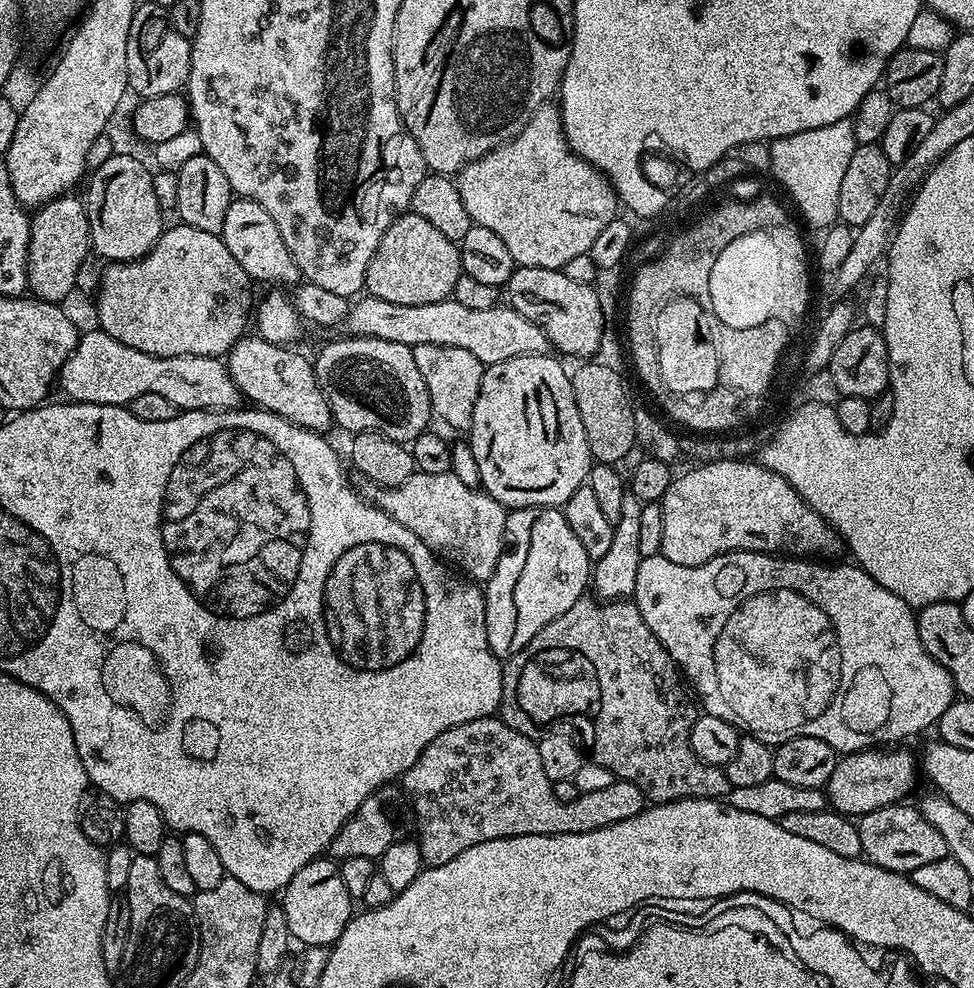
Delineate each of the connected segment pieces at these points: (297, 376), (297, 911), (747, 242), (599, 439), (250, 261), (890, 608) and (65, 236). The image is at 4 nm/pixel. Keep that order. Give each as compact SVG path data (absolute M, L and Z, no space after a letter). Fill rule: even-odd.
M248 334L241 338L233 348L228 351L226 363L230 378L234 378L234 386L238 386L241 397L249 405L257 408L263 408L265 412L273 412L282 418L286 418L291 424L302 426L311 432L321 434L327 433L328 427L333 427L334 421L332 411L326 402L326 394L318 386L316 369L313 361L308 360L300 352L295 352L295 347L285 346L283 344L271 344L269 340L261 340L259 335Z
M317 858L302 866L298 874L290 878L290 882L284 885L282 893L282 905L286 914L286 921L289 927L291 939L300 946L331 946L346 930L346 926L351 922L354 915L354 898L350 890L346 890L346 885L342 883L340 865L332 858Z
M777 222L769 224L763 228L756 228L752 232L742 234L736 240L729 240L723 245L724 249L715 253L715 260L712 268L709 270L709 282L706 285L706 296L708 292L708 300L712 303L712 312L721 320L723 327L727 328L748 328L760 327L764 328L771 322L782 322L789 326L795 325L795 320L800 320L808 312L808 295L812 292L812 280L808 277L808 260L810 264L810 248L804 245L804 240L792 228L787 228L787 223Z
M584 362L580 369L577 372L573 371L571 373L572 377L572 389L574 390L574 402L578 406L578 414L582 418L582 430L586 430L586 442L590 446L590 454L592 455L593 461L597 464L611 464L613 466L619 465L619 460L624 460L628 455L631 454L632 448L637 447L636 443L636 427L634 426L634 401L628 397L628 388L624 385L624 380L611 368L608 364L592 364L596 362Z
M243 198L232 199L226 210L222 239L226 250L230 250L230 254L238 258L242 270L246 270L249 280L269 280L272 286L276 286L279 280L297 279L296 264L286 250L286 242L282 242L282 234L278 234L278 226L274 226L274 218L270 218L270 214L266 214L258 202Z
M733 550L723 554L717 554L712 560L708 560L704 564L675 564L670 562L662 554L655 556L646 556L641 559L638 566L638 574L636 575L636 590L634 593L634 603L639 608L642 618L646 622L646 626L652 633L660 639L660 645L671 654L676 662L676 667L686 677L687 683L694 689L695 695L700 695L699 703L704 703L703 711L709 716L717 716L722 718L726 723L733 724L741 733L747 734L761 740L762 743L769 746L775 746L786 742L790 738L798 738L799 736L809 736L810 738L822 738L822 742L826 742L832 748L835 748L837 753L847 754L850 752L863 752L871 749L873 746L892 746L897 742L904 742L907 736L916 736L919 732L924 732L928 727L939 725L942 714L946 714L946 706L950 706L954 697L957 695L955 684L952 682L952 675L946 671L938 661L922 646L922 638L918 634L918 626L916 625L917 613L914 611L913 605L907 604L900 596L895 596L890 590L886 590L882 585L869 576L863 568L859 566L851 566L852 568L823 568L820 564L811 564L808 560L779 560L779 555L769 554L766 552L746 552L743 550Z
M65 194L39 205L31 213L30 223L27 291L37 300L60 304L75 290L80 267L90 256L92 239L88 229L88 209L81 197L79 200L76 194Z

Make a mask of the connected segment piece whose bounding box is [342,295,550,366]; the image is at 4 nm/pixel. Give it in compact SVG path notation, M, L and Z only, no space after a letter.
M365 295L360 299L349 307L348 316L342 321L342 328L345 328L343 331L349 336L365 336L366 338L382 338L386 342L402 342L411 349L427 344L454 346L458 350L470 350L470 354L474 354L474 358L478 358L485 366L506 362L506 358L538 356L547 353L550 348L547 334L538 326L534 326L530 318L522 318L522 314L518 314L511 306L497 306L490 310L469 310L468 307L462 306L462 302L451 298L442 302L426 302L426 306L402 306L398 302L386 302L386 298L370 295Z

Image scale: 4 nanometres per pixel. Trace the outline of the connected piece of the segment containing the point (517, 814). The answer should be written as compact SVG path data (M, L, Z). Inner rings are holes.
M495 715L483 716L474 722L462 722L434 738L426 750L406 770L402 777L404 788L412 799L412 812L416 815L416 833L414 839L422 850L422 858L427 867L442 866L450 862L458 854L470 850L470 846L478 846L486 842L484 836L492 836L495 840L506 838L504 832L523 832L525 836L548 836L548 828L589 828L598 830L606 826L614 826L626 818L634 818L646 807L646 798L634 782L615 779L613 784L594 790L593 793L577 795L577 800L567 804L559 800L554 791L553 782L545 777L545 772L536 772L532 764L524 764L524 756L516 756L516 752L528 752L528 744L524 740L516 740L518 730L510 729L510 725L500 728L492 724Z

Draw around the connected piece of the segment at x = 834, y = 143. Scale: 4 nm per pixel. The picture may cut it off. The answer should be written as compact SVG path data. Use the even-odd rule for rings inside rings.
M851 119L830 122L830 126L818 126L814 130L802 130L802 134L790 134L771 141L771 175L788 191L796 203L800 216L812 228L827 230L840 220L838 193L842 190L842 177L846 165L857 148Z

